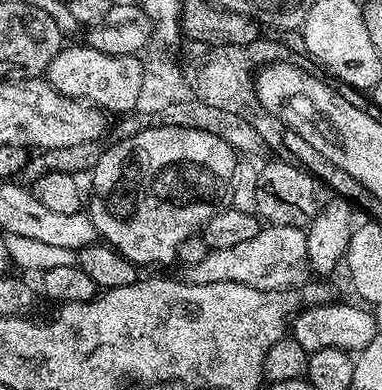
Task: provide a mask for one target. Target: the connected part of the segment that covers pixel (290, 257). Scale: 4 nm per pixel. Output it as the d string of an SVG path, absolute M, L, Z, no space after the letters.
M265 226L255 238L248 242L239 242L239 246L214 248L198 264L190 264L184 269L183 276L191 284L214 284L215 282L235 282L243 286L257 288L261 292L279 292L292 289L306 279L305 272L310 271L307 258L306 229L291 226Z

